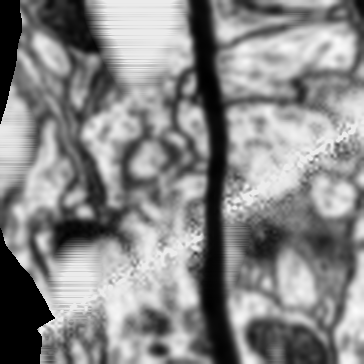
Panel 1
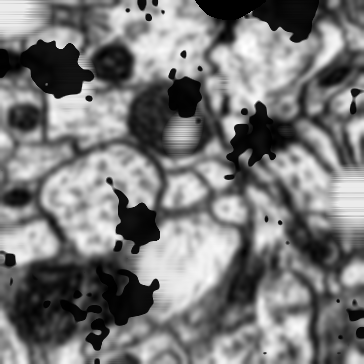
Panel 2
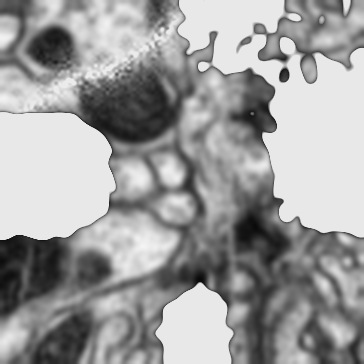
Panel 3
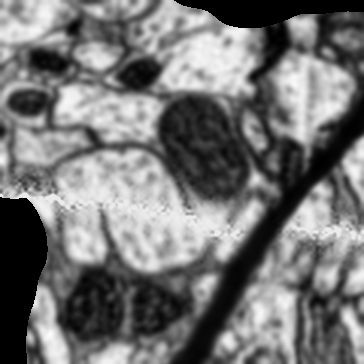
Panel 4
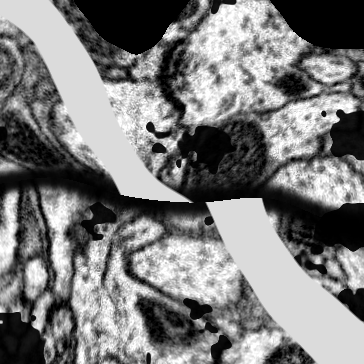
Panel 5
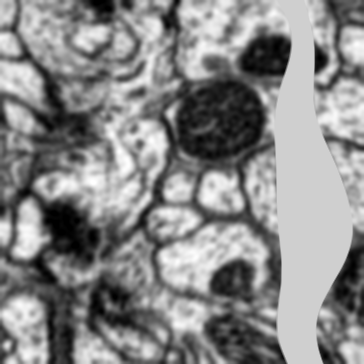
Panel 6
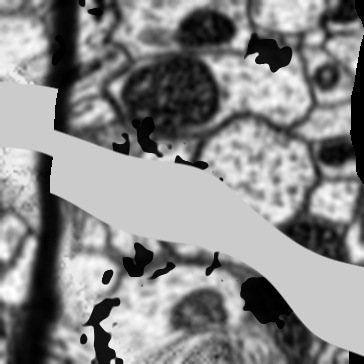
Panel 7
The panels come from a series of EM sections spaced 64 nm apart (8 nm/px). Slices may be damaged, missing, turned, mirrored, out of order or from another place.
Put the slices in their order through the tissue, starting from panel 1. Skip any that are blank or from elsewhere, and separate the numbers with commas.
1, 5, 4, 2, 3, 6, 7

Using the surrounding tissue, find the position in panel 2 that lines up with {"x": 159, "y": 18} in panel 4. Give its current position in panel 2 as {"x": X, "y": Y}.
{"x": 127, "y": 3}

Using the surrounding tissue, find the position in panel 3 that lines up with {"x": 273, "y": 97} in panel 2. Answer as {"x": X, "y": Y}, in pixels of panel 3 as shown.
{"x": 234, "y": 84}

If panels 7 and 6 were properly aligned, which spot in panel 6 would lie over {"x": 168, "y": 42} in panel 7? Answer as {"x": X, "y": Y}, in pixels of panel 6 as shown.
{"x": 222, "y": 70}

